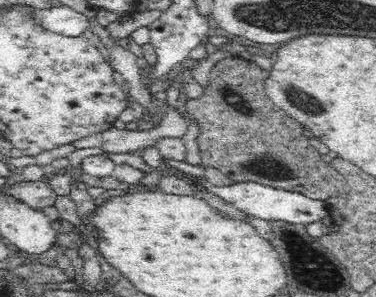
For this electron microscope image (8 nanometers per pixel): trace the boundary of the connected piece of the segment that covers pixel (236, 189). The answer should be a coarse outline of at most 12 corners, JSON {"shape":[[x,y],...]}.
{"shape":[[165,159],[258,219],[322,222],[325,202],[253,183],[210,187],[204,165]]}

